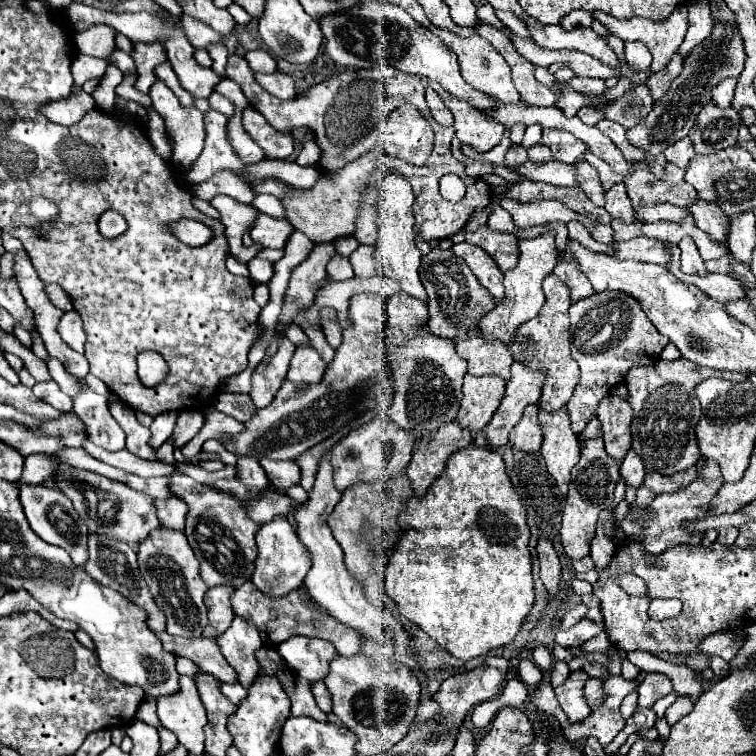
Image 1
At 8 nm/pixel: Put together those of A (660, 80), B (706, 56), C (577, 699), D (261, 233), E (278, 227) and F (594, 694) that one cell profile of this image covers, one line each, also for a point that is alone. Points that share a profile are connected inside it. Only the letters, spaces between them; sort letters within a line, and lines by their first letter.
A
B
C
D E
F

